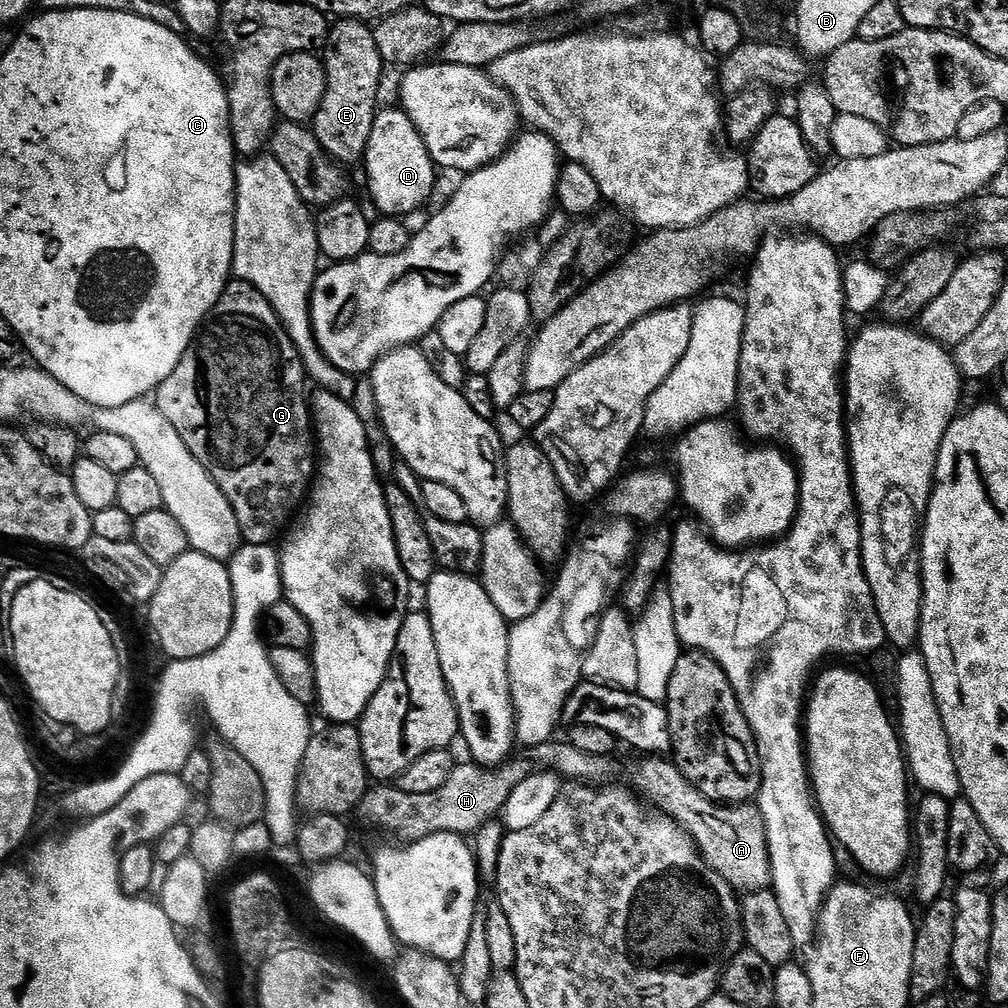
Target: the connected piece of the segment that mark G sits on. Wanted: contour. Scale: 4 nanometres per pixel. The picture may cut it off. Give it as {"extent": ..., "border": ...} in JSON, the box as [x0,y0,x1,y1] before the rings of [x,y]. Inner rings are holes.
{"extent":[155,279,318,544],"border":[[[233,279],[223,295],[223,304],[218,306],[218,314],[210,318],[208,326],[200,326],[200,331],[196,333],[192,345],[187,348],[182,362],[178,362],[170,378],[166,378],[166,382],[162,382],[155,393],[155,403],[160,405],[166,418],[178,430],[182,442],[186,442],[196,461],[207,469],[209,475],[216,480],[218,487],[228,496],[233,510],[236,511],[243,539],[247,543],[268,544],[275,541],[275,536],[279,537],[289,527],[293,516],[288,513],[288,508],[292,509],[292,504],[298,504],[296,496],[306,496],[318,471],[318,440],[308,440],[306,427],[308,417],[305,415],[304,403],[309,397],[304,392],[304,380],[306,381],[304,359],[301,358],[299,350],[294,346],[290,334],[270,306],[270,302],[256,289],[255,285],[248,284],[245,280]],[[284,468],[296,468],[296,472],[292,472],[292,476],[284,476]]]}

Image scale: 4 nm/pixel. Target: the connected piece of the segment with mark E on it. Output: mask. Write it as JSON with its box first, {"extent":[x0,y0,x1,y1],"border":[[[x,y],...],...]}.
{"extent":[314,18,386,165],"border":[[[340,18],[329,27],[326,37],[328,49],[322,52],[324,69],[328,75],[326,94],[322,98],[319,110],[314,117],[316,141],[324,147],[325,152],[341,165],[358,165],[365,159],[367,144],[370,142],[370,130],[374,130],[374,118],[378,111],[376,99],[380,96],[380,79],[384,76],[386,65],[378,50],[376,33],[371,27],[367,28],[365,21],[360,18]]]}

